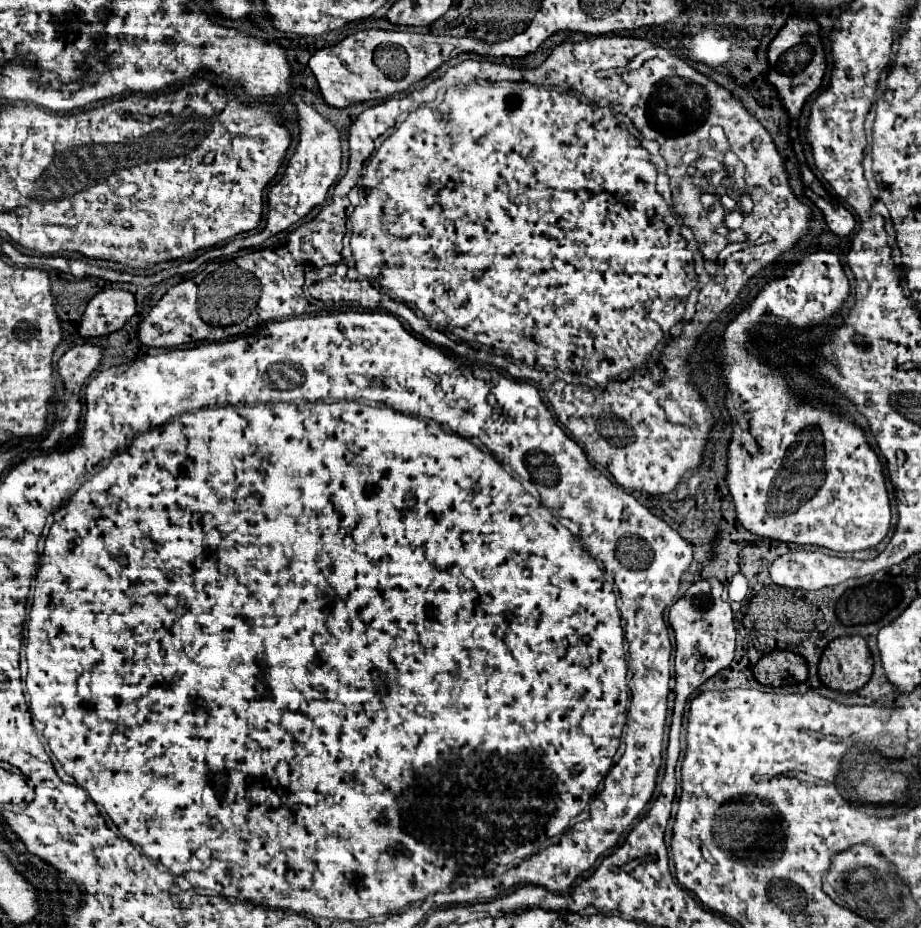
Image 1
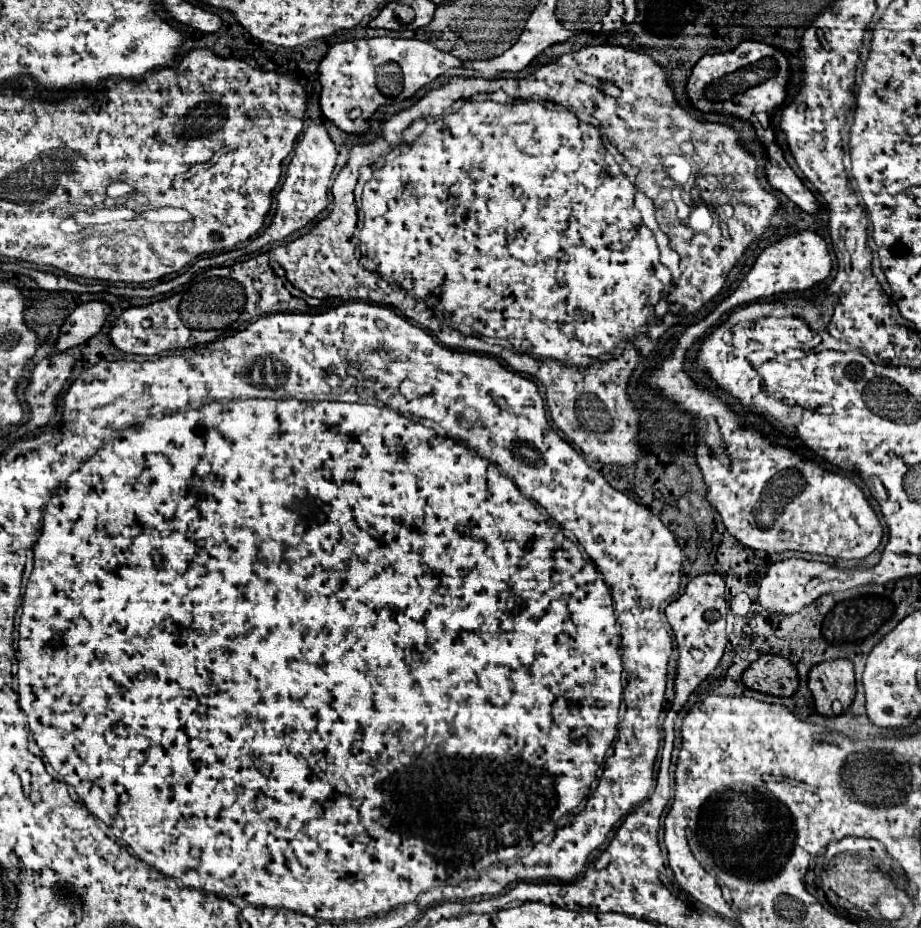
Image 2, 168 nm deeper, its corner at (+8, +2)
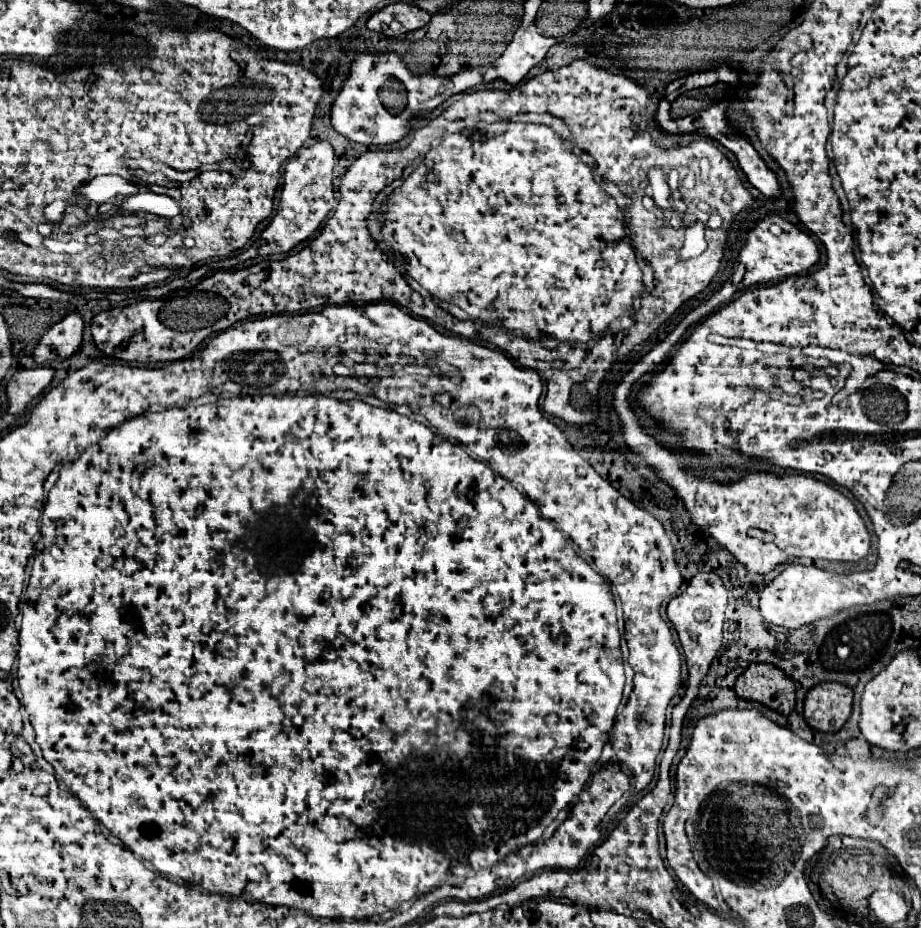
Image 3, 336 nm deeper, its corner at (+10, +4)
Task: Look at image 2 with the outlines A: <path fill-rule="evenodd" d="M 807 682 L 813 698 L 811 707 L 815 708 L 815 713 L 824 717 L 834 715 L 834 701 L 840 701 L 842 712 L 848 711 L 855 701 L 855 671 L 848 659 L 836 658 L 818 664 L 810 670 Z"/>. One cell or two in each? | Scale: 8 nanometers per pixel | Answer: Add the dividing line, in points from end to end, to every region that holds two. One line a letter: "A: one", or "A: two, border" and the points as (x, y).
A: one

